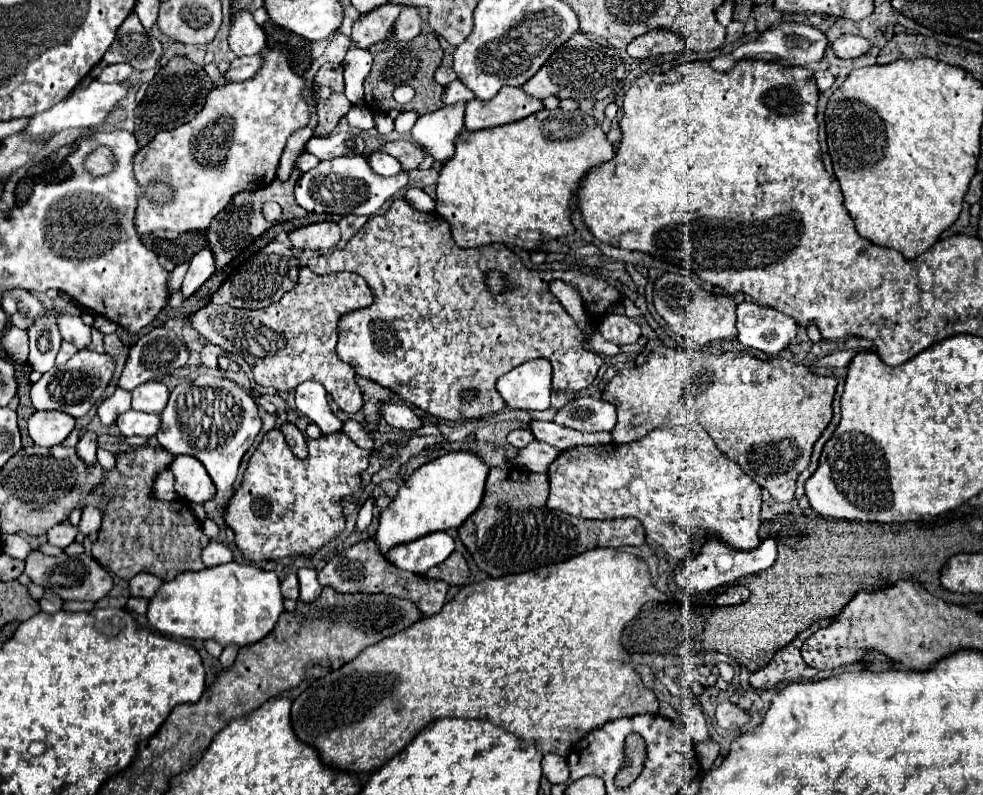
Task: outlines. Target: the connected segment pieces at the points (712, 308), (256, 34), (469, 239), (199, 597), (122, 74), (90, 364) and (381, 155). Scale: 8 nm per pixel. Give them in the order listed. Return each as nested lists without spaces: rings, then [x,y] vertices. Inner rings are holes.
[[[664,274],[654,284],[654,308],[668,322],[668,326],[692,340],[698,346],[708,346],[712,340],[736,338],[736,302],[726,294],[712,294],[700,288],[694,280],[682,274]]]
[[[238,10],[230,28],[230,48],[232,52],[242,56],[254,56],[260,54],[266,46],[266,36],[262,28],[252,20],[252,14],[246,10]]]
[[[542,109],[536,112],[534,116],[528,116],[526,120],[518,120],[514,124],[506,124],[506,126],[496,126],[496,128],[488,128],[488,130],[476,130],[476,132],[462,132],[456,138],[456,154],[450,162],[444,164],[444,168],[440,170],[440,178],[438,178],[438,186],[436,186],[436,212],[440,216],[444,216],[452,228],[452,238],[458,246],[462,248],[476,248],[482,244],[492,244],[492,242],[502,242],[502,244],[512,244],[525,250],[533,250],[552,238],[558,236],[568,236],[574,234],[574,224],[572,224],[572,200],[584,180],[584,176],[596,168],[598,164],[604,164],[608,160],[614,158],[614,146],[608,142],[604,130],[600,128],[600,124],[596,122],[594,116],[584,114],[580,110],[576,112],[564,112],[564,110],[547,110]]]
[[[228,562],[224,566],[214,566],[214,568],[204,568],[200,572],[182,572],[174,580],[164,582],[154,598],[148,604],[146,618],[154,630],[166,636],[174,638],[196,638],[196,640],[216,640],[222,646],[236,644],[236,646],[246,646],[262,640],[272,628],[278,616],[284,612],[282,606],[282,594],[280,594],[280,582],[276,572],[266,572],[260,570],[254,564],[238,564],[238,562]]]
[[[112,64],[112,66],[104,66],[98,80],[106,82],[106,84],[116,84],[116,82],[126,82],[132,74],[130,64]]]
[[[80,350],[66,364],[54,366],[36,384],[32,384],[30,400],[36,410],[60,410],[74,418],[82,418],[102,398],[112,378],[112,372],[114,372],[114,362],[108,354]]]
[[[374,152],[370,158],[368,158],[368,162],[370,162],[370,166],[372,166],[372,170],[376,172],[376,174],[380,174],[380,176],[396,176],[396,174],[400,174],[400,162],[394,158],[394,156],[390,156],[390,154],[386,154],[386,152]]]

